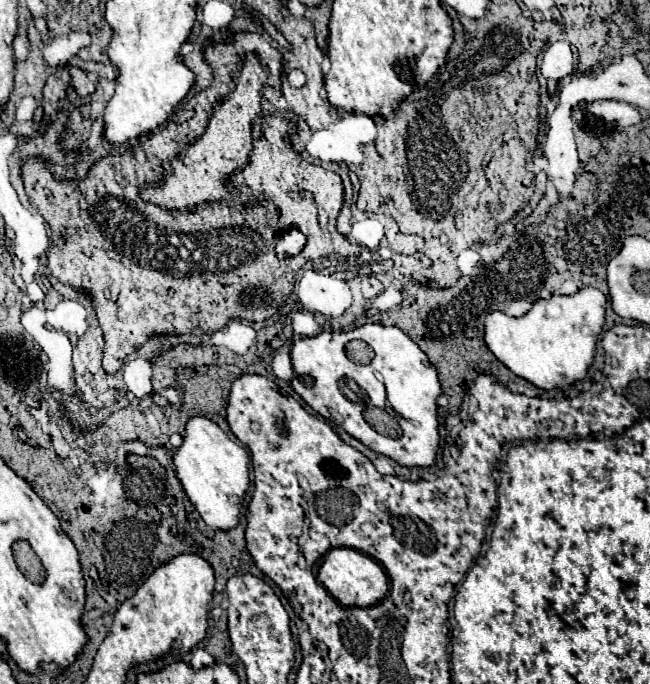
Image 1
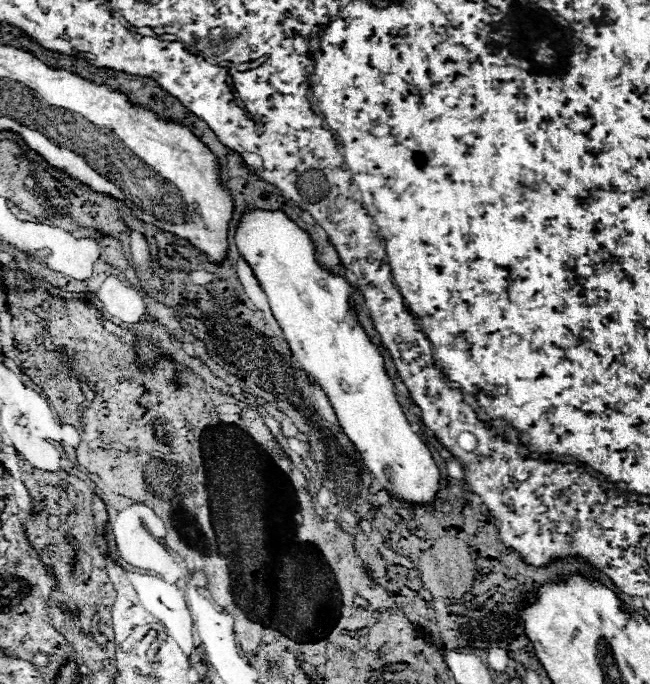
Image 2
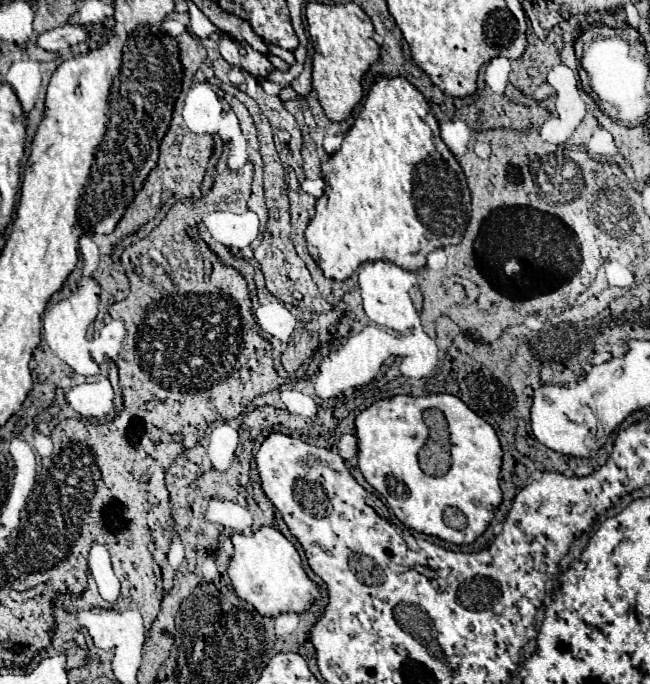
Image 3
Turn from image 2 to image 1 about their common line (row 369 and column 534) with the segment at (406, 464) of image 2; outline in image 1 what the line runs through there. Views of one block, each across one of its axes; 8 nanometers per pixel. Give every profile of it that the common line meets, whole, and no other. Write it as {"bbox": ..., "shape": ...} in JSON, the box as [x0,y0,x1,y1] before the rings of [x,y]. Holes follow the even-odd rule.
{"bbox":[484,286,606,390],"shape":[[[586,286],[578,290],[572,296],[550,296],[546,300],[536,300],[532,304],[532,310],[526,312],[520,318],[506,316],[504,312],[490,312],[484,322],[484,340],[488,350],[502,362],[506,364],[516,376],[532,382],[538,388],[552,390],[552,388],[566,388],[586,376],[588,366],[592,364],[594,350],[596,350],[596,336],[600,334],[604,326],[604,308],[606,306],[606,296],[592,288]]]}

